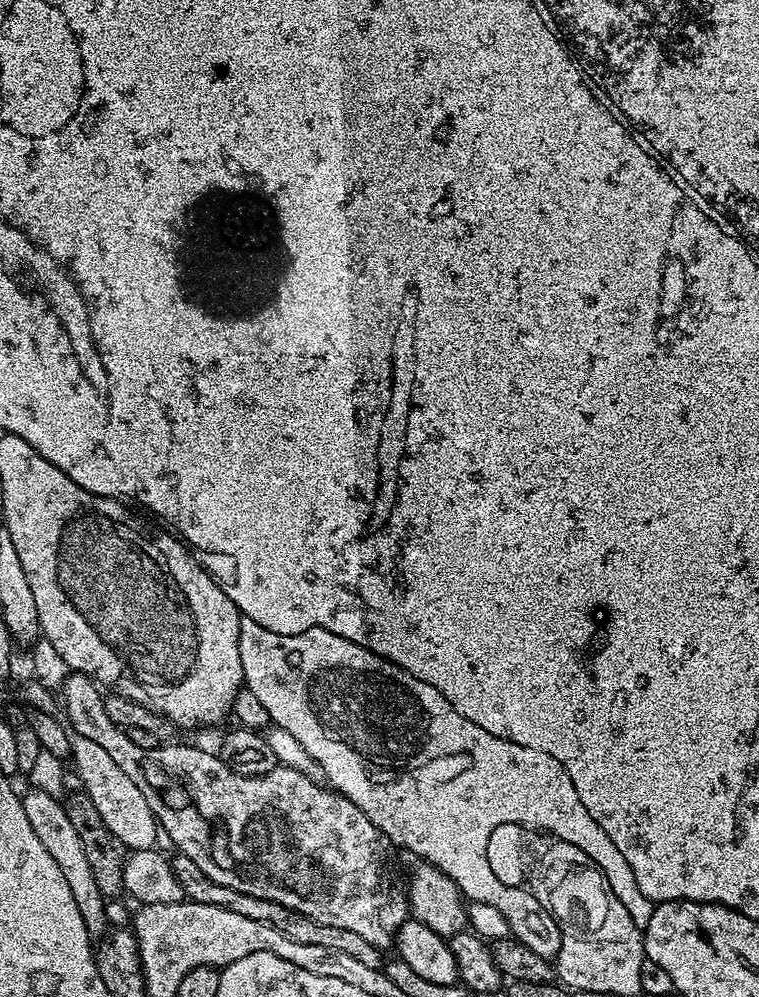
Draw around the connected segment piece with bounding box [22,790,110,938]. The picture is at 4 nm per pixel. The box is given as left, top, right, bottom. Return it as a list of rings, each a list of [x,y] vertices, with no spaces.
[[[35,790],[25,791],[22,796],[26,818],[30,826],[34,826],[34,834],[38,842],[46,846],[46,851],[53,856],[54,862],[58,862],[66,882],[70,885],[70,894],[74,894],[74,902],[78,902],[78,914],[82,914],[82,922],[86,922],[88,935],[93,938],[100,938],[109,931],[108,912],[104,909],[106,897],[99,892],[98,883],[90,867],[86,864],[85,853],[82,850],[81,839],[70,822],[65,805],[57,797],[47,796],[45,792]]]

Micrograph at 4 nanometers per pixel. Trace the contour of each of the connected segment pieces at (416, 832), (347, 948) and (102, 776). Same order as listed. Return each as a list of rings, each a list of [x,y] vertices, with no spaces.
[[[244,620],[240,625],[240,642],[246,642],[246,638],[250,640],[250,636],[254,636],[254,634],[256,634],[256,638],[260,638],[260,634],[262,634],[262,646],[250,648],[246,644],[240,644],[240,656],[248,662],[253,658],[263,657],[265,652],[268,652],[268,688],[259,689],[256,692],[256,697],[258,702],[262,702],[262,706],[266,706],[269,721],[275,727],[294,734],[303,749],[323,767],[327,783],[335,791],[350,798],[350,802],[354,802],[354,806],[358,806],[358,810],[362,810],[362,814],[366,814],[366,818],[370,818],[370,822],[374,822],[374,826],[378,826],[378,830],[382,830],[382,834],[386,834],[386,838],[390,838],[393,845],[399,846],[401,849],[404,847],[406,851],[420,856],[416,858],[423,858],[427,863],[434,864],[439,872],[446,873],[460,887],[460,895],[467,901],[494,906],[507,920],[511,935],[515,939],[521,940],[526,946],[530,946],[530,950],[534,950],[534,954],[542,954],[542,958],[555,961],[559,954],[561,935],[555,919],[534,894],[528,896],[528,892],[520,892],[520,888],[512,888],[512,880],[516,880],[516,876],[512,876],[512,872],[516,872],[516,868],[520,868],[520,872],[528,872],[528,848],[532,848],[532,844],[528,844],[528,840],[532,840],[532,836],[528,836],[528,832],[560,832],[560,836],[564,836],[564,840],[572,840],[572,844],[580,844],[580,848],[584,848],[584,852],[588,852],[588,856],[592,856],[592,860],[596,860],[596,864],[600,864],[600,868],[604,868],[604,872],[608,872],[608,879],[605,882],[609,884],[610,890],[619,902],[626,906],[626,911],[633,918],[635,926],[644,929],[648,925],[654,907],[653,901],[647,900],[642,894],[642,890],[638,890],[638,882],[634,880],[634,870],[630,870],[630,862],[626,862],[626,858],[622,858],[622,850],[618,850],[618,846],[614,846],[614,842],[610,842],[606,830],[602,830],[602,826],[598,826],[598,822],[594,822],[594,818],[590,818],[590,810],[586,810],[586,806],[582,806],[582,798],[578,798],[578,790],[574,790],[574,782],[570,782],[570,774],[566,774],[566,770],[560,765],[558,758],[554,758],[542,750],[534,750],[530,746],[518,746],[518,742],[510,742],[506,738],[486,734],[486,730],[482,730],[482,726],[474,726],[474,722],[462,718],[462,714],[458,714],[458,710],[454,710],[454,706],[450,702],[446,702],[444,695],[438,690],[434,690],[434,686],[414,678],[397,664],[375,656],[370,650],[366,650],[346,638],[338,638],[338,634],[330,634],[330,630],[311,628],[293,636],[287,636],[286,634],[274,634],[266,628],[256,630],[253,620]]]
[[[173,855],[171,861],[174,878],[178,878],[185,897],[191,903],[222,906],[222,910],[234,910],[234,914],[243,914],[245,918],[254,918],[254,922],[266,922],[266,926],[274,926],[274,930],[282,930],[282,934],[286,934],[286,938],[294,938],[294,942],[302,942],[306,946],[326,946],[330,950],[351,954],[356,961],[363,962],[366,966],[381,967],[381,949],[366,942],[366,938],[354,934],[354,930],[342,930],[342,926],[326,926],[322,922],[314,922],[314,918],[302,914],[298,910],[290,910],[278,902],[270,902],[266,898],[254,898],[250,894],[242,894],[242,890],[222,886],[211,880],[206,874],[202,874],[202,870],[198,870],[198,866],[194,866],[194,862],[185,856]]]
[[[70,728],[66,730],[66,740],[70,758],[74,760],[73,769],[80,778],[83,793],[86,793],[98,809],[106,828],[129,851],[153,849],[157,836],[158,838],[160,836],[160,828],[156,823],[156,816],[150,810],[149,803],[138,790],[138,786],[135,786],[134,782],[115,765],[114,758],[90,738],[85,738]]]

